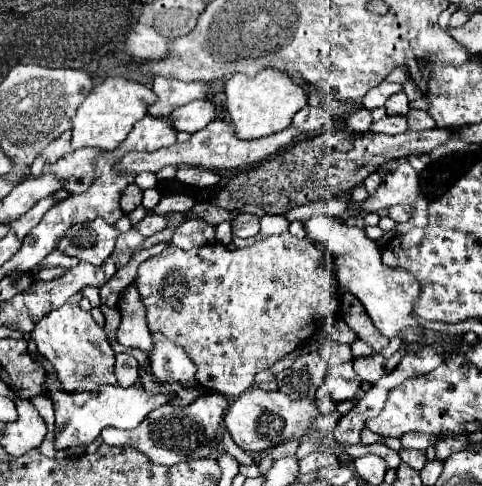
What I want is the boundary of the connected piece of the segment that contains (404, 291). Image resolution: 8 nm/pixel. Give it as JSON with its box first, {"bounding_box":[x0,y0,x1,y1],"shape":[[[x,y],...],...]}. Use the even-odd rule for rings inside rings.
{"bounding_box":[302,214,422,342],"shape":[[[316,214],[310,220],[304,220],[302,224],[310,242],[322,246],[332,256],[340,290],[354,294],[364,304],[368,316],[372,318],[382,336],[392,338],[398,334],[406,342],[418,342],[422,338],[420,324],[410,318],[410,310],[420,294],[420,286],[410,272],[386,266],[380,256],[380,246],[370,240],[362,228],[346,226],[344,218]]]}

